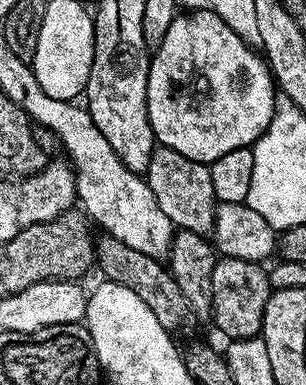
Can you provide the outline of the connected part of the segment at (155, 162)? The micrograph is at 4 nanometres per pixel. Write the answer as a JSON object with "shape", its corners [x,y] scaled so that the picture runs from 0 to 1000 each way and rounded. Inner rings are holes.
{"shape":[[[523,377],[490,405],[474,465],[507,506],[513,532],[569,590],[588,600],[657,605],[673,613],[699,600],[709,522],[696,504],[693,452],[680,429],[637,423],[572,390]]]}

